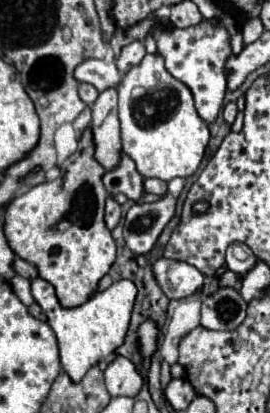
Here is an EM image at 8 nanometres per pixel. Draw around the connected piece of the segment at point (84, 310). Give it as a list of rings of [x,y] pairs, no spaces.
[[[43,278],[31,280],[31,290],[33,290],[35,302],[47,314],[49,326],[57,334],[61,364],[63,364],[63,370],[73,378],[73,382],[79,382],[91,366],[95,366],[101,358],[113,354],[123,344],[129,328],[129,320],[131,320],[133,300],[137,294],[137,288],[131,280],[113,282],[107,290],[99,292],[91,300],[75,308],[63,308],[55,296],[55,288]]]

